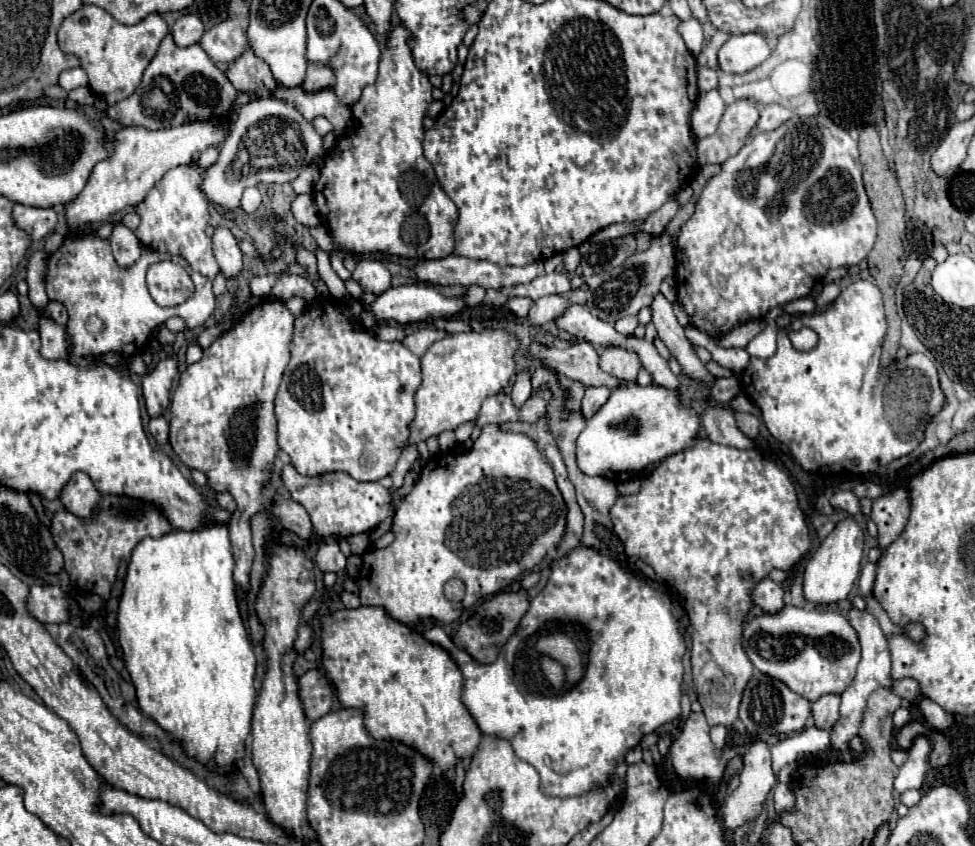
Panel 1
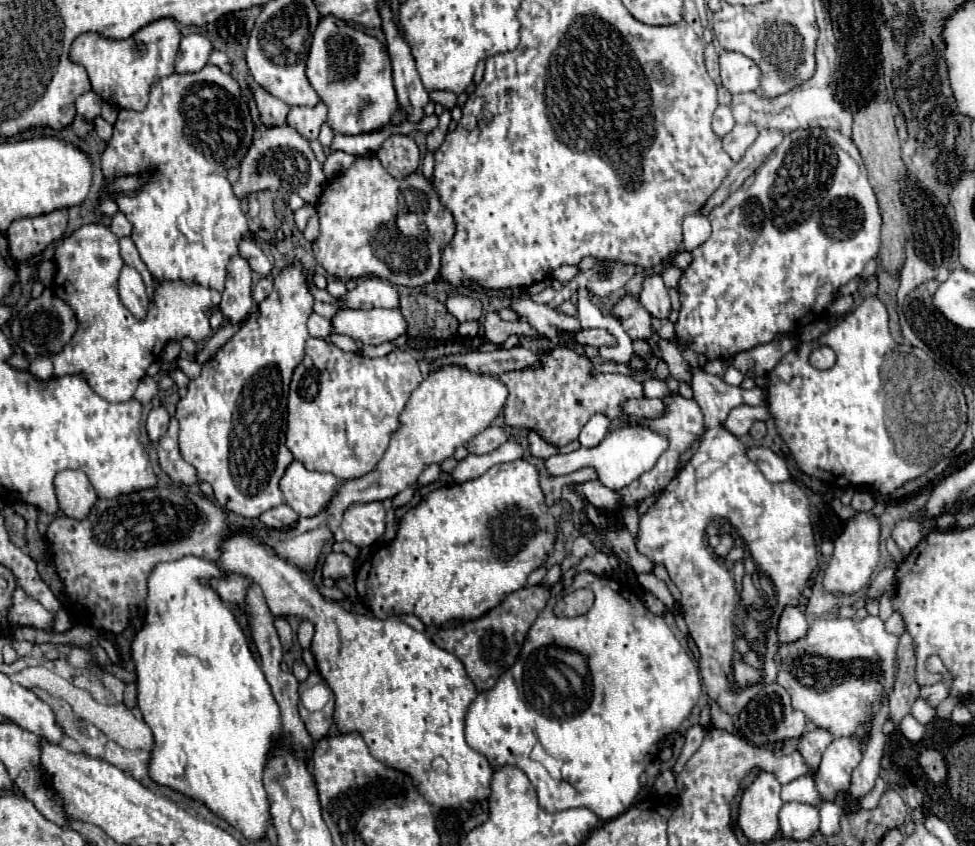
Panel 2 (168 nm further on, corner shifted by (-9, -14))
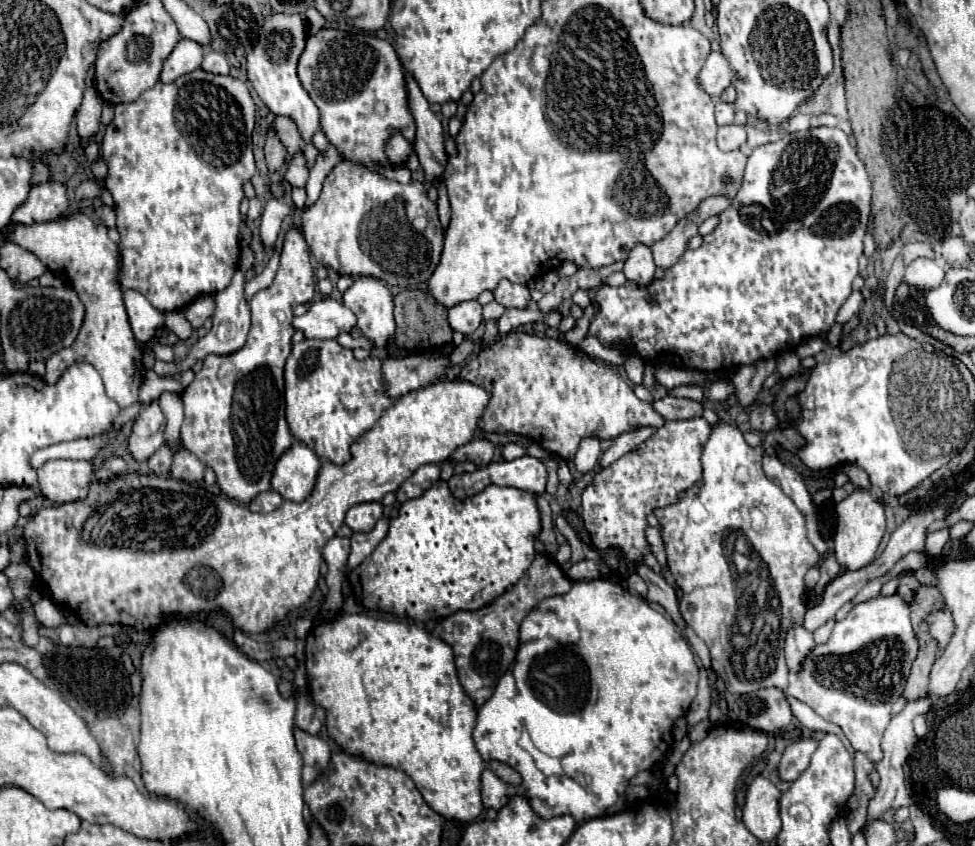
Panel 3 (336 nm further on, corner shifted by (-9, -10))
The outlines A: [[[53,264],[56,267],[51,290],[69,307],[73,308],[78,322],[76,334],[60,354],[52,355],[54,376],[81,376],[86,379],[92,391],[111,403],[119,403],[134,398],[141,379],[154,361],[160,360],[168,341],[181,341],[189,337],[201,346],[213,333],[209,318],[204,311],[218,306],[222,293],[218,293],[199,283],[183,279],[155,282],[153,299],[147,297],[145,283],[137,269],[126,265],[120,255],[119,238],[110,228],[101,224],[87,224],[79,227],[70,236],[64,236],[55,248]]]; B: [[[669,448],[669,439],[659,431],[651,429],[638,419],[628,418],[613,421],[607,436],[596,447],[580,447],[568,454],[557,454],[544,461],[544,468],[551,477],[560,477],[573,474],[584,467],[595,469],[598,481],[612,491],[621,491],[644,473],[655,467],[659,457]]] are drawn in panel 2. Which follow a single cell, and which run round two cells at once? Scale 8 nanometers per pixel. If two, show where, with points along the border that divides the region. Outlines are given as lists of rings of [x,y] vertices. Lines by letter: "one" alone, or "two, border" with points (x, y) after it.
A: two, border (123, 263), (117, 280), (117, 292), (122, 304), (134, 316), (143, 318), (149, 301)
B: one

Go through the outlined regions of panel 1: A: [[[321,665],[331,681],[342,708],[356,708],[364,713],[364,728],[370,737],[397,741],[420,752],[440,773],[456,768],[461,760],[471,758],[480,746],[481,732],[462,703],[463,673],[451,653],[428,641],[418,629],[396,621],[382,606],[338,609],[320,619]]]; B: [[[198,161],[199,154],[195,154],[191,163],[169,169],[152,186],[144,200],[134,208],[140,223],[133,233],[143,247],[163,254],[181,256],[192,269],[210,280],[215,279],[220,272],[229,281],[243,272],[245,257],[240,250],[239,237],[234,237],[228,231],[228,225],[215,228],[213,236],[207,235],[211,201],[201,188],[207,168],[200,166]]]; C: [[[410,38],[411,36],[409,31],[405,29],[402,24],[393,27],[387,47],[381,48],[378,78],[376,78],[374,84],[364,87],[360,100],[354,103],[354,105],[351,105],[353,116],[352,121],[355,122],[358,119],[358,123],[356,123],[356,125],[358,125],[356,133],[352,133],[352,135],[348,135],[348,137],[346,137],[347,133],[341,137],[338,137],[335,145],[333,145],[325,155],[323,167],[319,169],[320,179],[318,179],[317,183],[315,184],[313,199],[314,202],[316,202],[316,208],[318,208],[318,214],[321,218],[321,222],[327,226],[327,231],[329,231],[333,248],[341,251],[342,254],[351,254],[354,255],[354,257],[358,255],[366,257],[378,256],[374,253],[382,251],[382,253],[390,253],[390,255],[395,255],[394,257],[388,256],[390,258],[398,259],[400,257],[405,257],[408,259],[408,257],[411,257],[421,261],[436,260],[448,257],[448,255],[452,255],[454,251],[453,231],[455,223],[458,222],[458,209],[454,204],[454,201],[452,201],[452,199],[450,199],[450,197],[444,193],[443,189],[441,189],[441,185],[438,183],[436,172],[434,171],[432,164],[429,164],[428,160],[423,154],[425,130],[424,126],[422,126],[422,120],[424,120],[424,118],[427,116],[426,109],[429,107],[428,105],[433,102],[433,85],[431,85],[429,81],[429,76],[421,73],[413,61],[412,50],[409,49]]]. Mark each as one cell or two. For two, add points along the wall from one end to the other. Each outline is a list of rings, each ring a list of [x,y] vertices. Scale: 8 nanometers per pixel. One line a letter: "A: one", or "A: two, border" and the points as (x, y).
A: one
B: two, border (211, 236), (212, 253), (219, 271)
C: one

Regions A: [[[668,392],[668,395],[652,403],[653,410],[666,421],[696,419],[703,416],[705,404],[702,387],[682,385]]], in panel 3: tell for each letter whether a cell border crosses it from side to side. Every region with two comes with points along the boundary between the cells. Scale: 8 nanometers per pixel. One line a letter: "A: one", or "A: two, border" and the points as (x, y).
A: two, border (668, 395), (691, 398), (702, 402)

